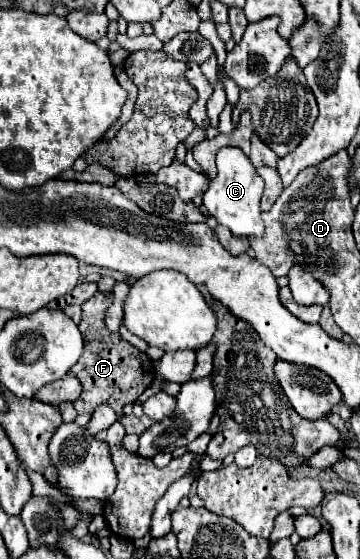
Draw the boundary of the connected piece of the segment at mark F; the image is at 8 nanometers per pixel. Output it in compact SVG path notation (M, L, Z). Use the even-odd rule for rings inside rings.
M97 292L87 302L81 304L83 318L79 322L79 330L85 338L85 350L77 360L77 364L71 368L71 372L79 378L83 386L81 396L73 402L79 414L93 412L95 406L107 402L117 412L117 416L121 416L123 406L135 402L145 392L145 388L155 380L153 360L147 354L133 348L129 342L125 342L119 334L111 334L105 328L103 314L111 306L111 302L113 302L111 292Z

